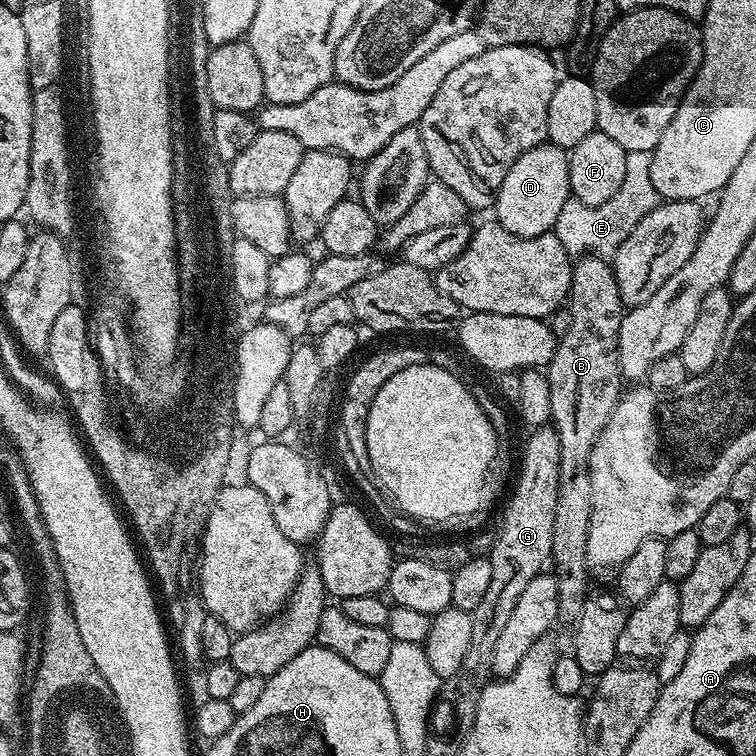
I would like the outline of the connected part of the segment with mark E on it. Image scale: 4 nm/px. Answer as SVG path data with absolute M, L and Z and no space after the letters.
M626 152L626 175L622 178L622 186L612 195L607 202L598 206L586 206L571 199L567 200L558 214L555 234L558 242L566 246L569 256L615 256L618 246L626 242L630 230L650 214L662 202L658 190L650 182L651 155L647 152Z

